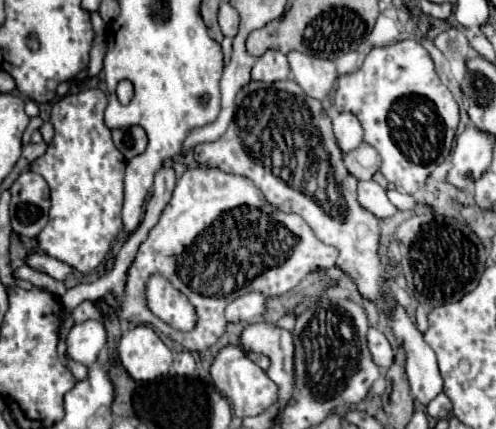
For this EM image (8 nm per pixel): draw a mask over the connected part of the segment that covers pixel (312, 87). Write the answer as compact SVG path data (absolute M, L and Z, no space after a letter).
M291 51L287 59L291 65L293 79L307 91L307 95L315 99L325 99L329 95L339 77L333 61L303 55L299 51Z

